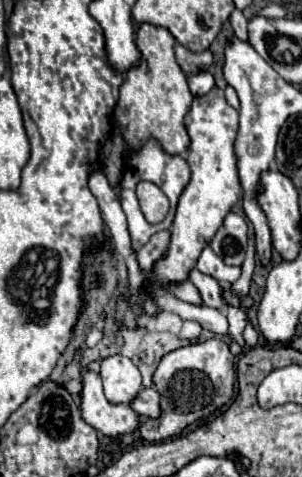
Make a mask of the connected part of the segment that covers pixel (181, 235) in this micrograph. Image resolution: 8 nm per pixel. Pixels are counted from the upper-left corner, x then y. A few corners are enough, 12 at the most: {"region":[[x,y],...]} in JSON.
{"region":[[213,87],[183,119],[185,187],[161,283],[187,281],[239,201],[239,113]]}

